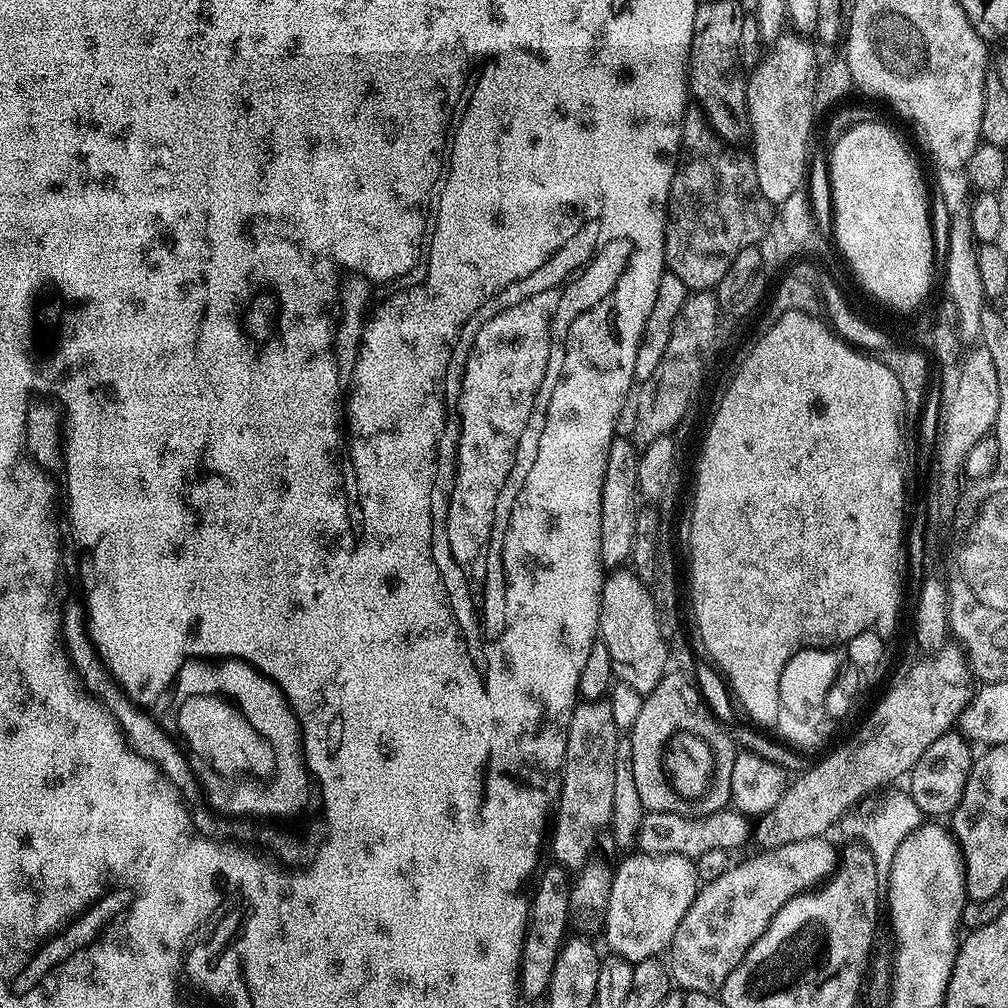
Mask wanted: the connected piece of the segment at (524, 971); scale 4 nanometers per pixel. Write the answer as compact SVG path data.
M549 863L544 873L539 873L540 881L536 884L536 893L531 893L528 905L528 926L524 930L524 945L520 959L520 979L518 992L521 997L536 1000L545 995L550 986L550 978L554 974L554 962L558 962L558 954L562 950L570 929L570 891L569 873L559 864Z

